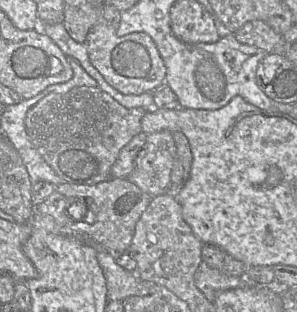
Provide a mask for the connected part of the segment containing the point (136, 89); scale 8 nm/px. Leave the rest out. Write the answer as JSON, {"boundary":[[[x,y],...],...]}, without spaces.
{"boundary":[[[100,21],[91,28],[85,43],[92,65],[105,81],[120,93],[140,95],[165,83],[165,64],[156,44],[147,33],[133,32],[120,37],[114,27]]]}

